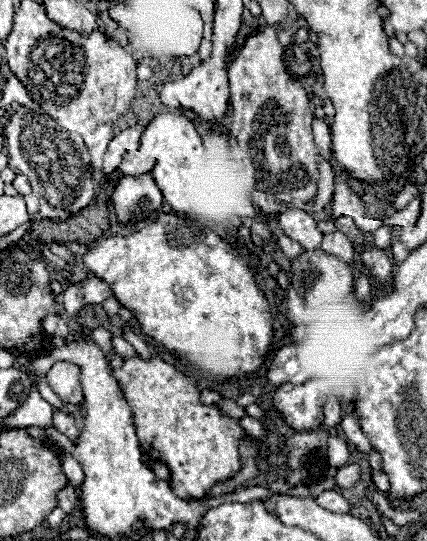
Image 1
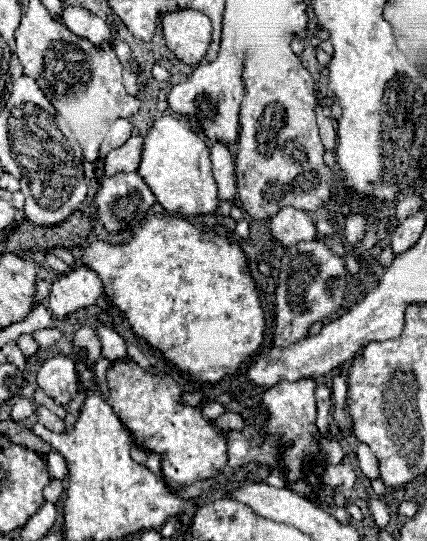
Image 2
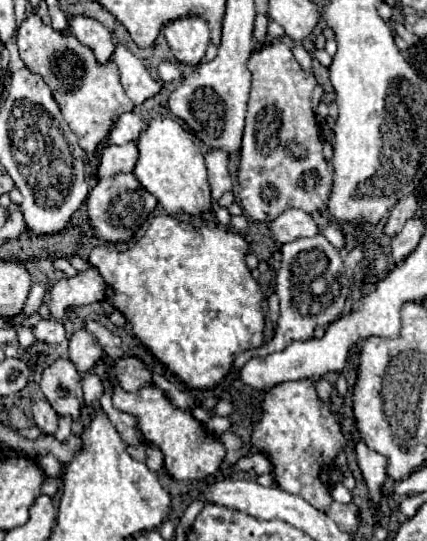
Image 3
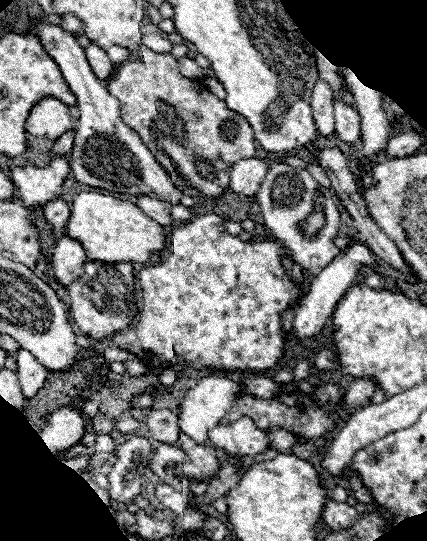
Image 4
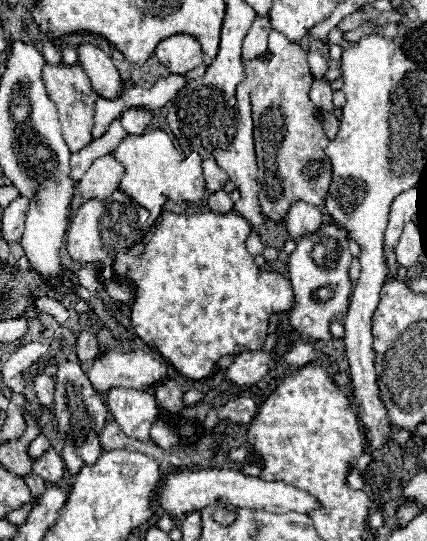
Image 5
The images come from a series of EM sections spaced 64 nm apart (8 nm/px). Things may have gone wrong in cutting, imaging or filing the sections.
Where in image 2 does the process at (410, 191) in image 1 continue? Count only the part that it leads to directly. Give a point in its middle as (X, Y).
(409, 205)

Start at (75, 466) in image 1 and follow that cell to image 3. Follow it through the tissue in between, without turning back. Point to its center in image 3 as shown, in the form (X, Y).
(53, 467)

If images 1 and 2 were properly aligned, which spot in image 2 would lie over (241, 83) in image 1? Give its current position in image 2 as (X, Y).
(251, 86)

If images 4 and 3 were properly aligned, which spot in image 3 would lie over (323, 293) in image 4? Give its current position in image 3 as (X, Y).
(279, 364)

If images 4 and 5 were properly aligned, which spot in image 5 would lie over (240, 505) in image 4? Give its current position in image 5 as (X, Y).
(87, 468)

